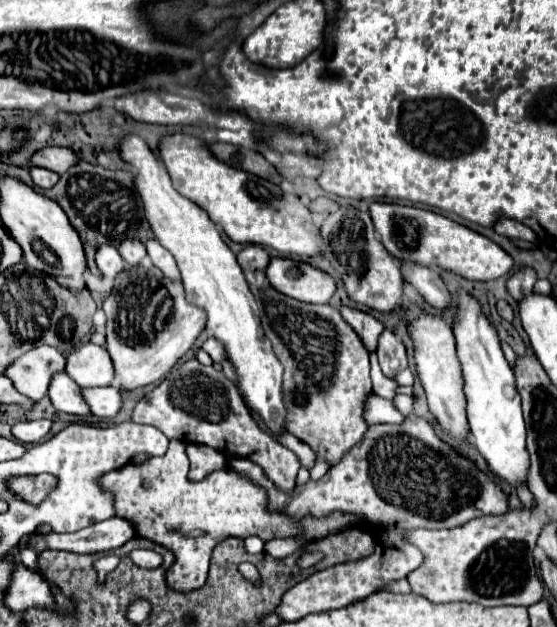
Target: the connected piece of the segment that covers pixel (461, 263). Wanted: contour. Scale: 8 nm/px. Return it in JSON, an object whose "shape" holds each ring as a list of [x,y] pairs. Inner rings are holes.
{"shape":[[[372,202],[370,216],[380,242],[396,258],[408,258],[424,266],[434,264],[452,270],[468,280],[494,280],[508,274],[508,270],[512,268],[512,258],[496,242],[442,214],[412,206]]]}

